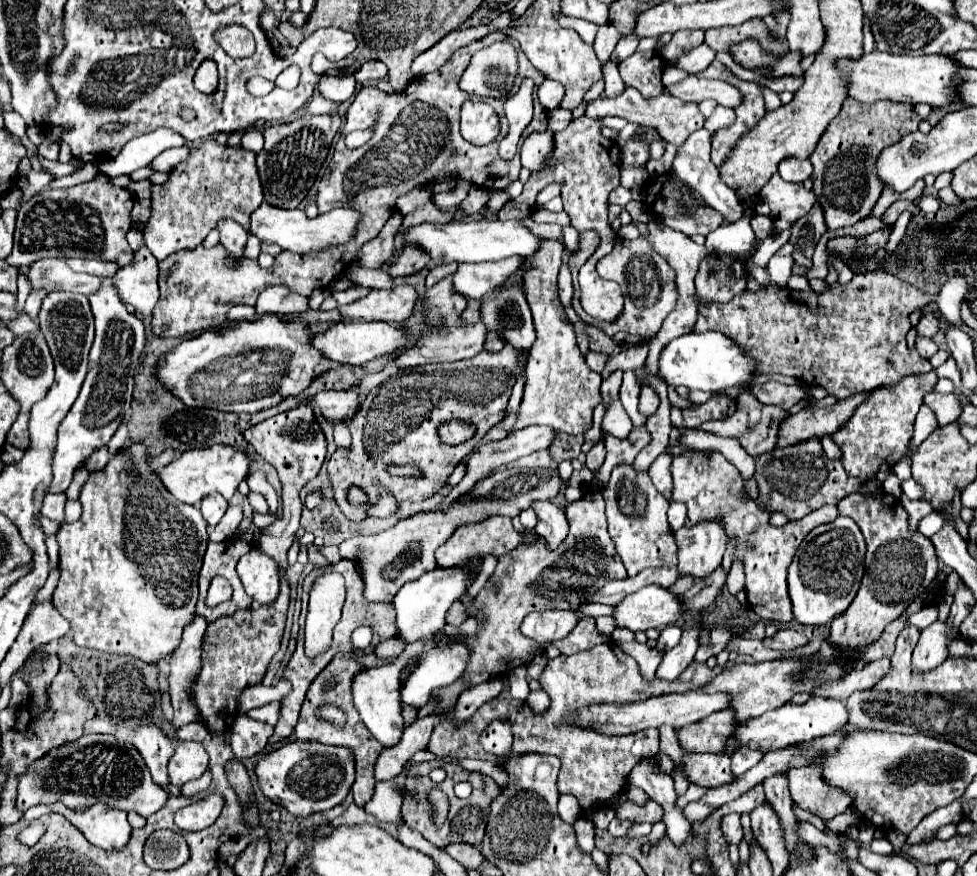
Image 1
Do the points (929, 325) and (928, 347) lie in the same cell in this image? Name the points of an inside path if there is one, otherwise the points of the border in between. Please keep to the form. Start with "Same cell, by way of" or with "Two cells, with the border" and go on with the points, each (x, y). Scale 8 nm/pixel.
Two cells, with the border (918, 335), (920, 337), (933, 339)

